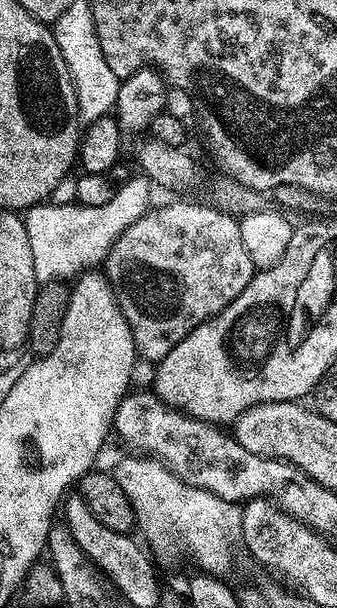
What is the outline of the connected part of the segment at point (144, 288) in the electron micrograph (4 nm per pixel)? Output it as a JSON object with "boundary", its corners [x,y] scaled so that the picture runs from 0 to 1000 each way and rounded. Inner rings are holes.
{"boundary":[[[513,327],[504,337],[445,342],[430,355],[353,387],[306,431],[306,449],[344,488],[398,554],[409,589],[457,597],[481,594],[549,553],[605,528],[629,528],[659,515],[745,465],[754,439],[733,406],[721,406],[715,365],[682,350],[653,350],[617,334],[582,337],[573,327]]]}

